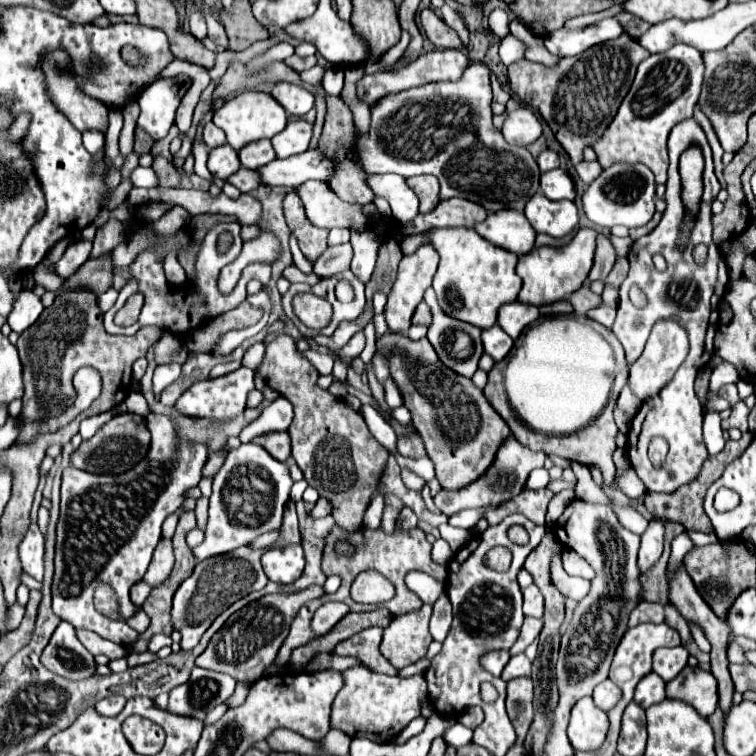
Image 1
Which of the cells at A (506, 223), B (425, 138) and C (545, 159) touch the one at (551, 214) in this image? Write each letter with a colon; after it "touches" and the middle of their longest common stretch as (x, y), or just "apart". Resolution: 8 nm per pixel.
A: touches (529, 222)
B: touches (528, 200)
C: apart

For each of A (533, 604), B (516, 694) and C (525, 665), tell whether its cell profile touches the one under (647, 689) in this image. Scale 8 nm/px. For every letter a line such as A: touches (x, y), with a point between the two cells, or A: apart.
A: apart
B: apart
C: apart

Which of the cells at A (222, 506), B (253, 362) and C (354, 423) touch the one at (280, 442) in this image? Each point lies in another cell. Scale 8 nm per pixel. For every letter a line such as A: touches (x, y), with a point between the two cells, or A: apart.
A: touches (269, 452)
B: apart
C: touches (290, 444)

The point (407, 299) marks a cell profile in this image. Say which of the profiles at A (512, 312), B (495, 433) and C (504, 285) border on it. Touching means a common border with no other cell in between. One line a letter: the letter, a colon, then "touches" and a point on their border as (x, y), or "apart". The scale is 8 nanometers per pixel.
A: apart
B: touches (397, 331)
C: touches (438, 261)

